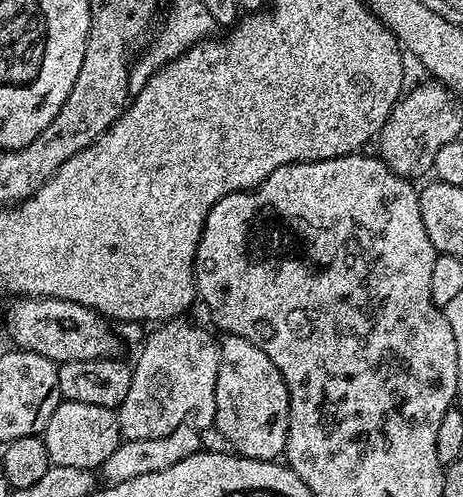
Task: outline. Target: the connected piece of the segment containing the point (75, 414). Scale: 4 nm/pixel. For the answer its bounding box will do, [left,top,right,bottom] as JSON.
[43,403,123,469]

